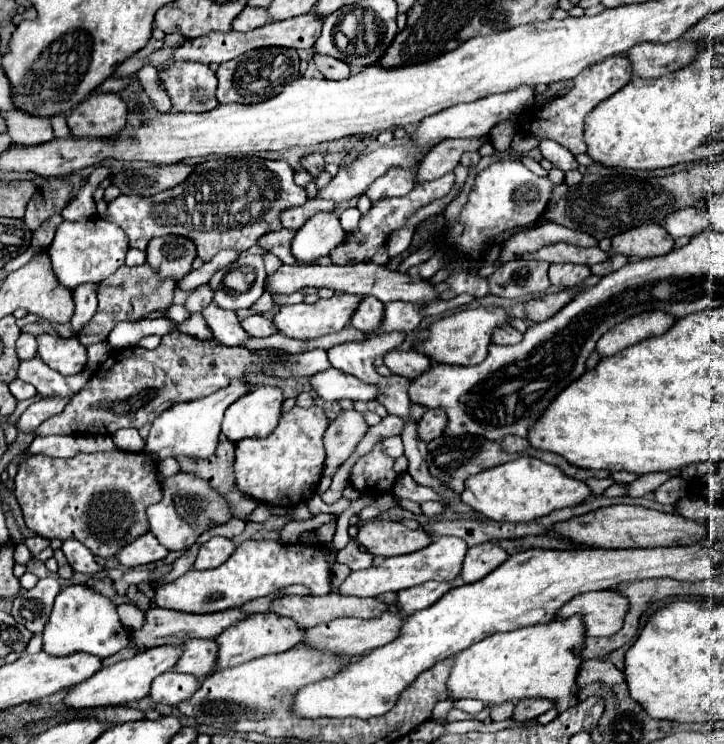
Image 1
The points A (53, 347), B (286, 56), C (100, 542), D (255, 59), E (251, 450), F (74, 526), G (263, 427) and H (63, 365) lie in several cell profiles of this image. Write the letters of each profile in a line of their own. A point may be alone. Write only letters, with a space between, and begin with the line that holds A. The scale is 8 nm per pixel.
A H
B D
C F
E
G

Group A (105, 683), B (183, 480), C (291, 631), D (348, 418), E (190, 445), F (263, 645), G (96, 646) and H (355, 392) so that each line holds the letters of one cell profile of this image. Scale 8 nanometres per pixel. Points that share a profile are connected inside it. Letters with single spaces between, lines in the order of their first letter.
A
B
C F
D
E
G
H

